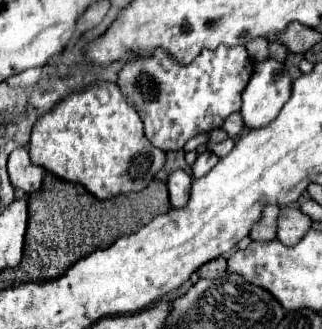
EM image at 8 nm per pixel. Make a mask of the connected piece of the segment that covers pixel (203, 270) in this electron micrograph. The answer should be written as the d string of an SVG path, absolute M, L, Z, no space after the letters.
M223 256L211 260L209 264L205 264L205 266L201 266L201 268L197 270L197 274L199 274L201 278L221 278L225 272L227 272L227 260L225 260Z

